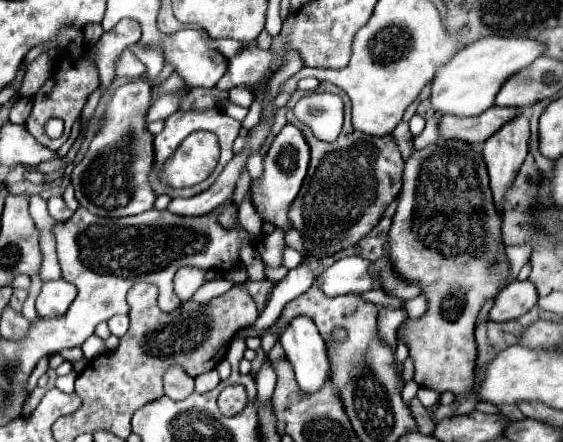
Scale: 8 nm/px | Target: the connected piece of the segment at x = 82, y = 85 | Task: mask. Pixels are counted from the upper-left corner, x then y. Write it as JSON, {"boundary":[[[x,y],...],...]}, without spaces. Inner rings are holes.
{"boundary":[[[87,51],[85,57],[73,59],[70,63],[65,63],[65,55],[63,55],[55,63],[55,75],[35,93],[35,97],[33,97],[35,105],[33,105],[33,111],[31,111],[29,119],[27,119],[27,123],[25,123],[25,129],[35,137],[37,143],[41,143],[43,147],[49,147],[49,149],[57,151],[67,141],[67,137],[71,133],[71,125],[81,115],[81,109],[85,107],[89,93],[93,93],[97,87],[99,87],[98,69],[95,67],[89,51]],[[51,117],[61,117],[65,121],[65,133],[63,133],[61,139],[49,139],[45,135],[43,127],[45,127],[47,119],[51,119]]]}

